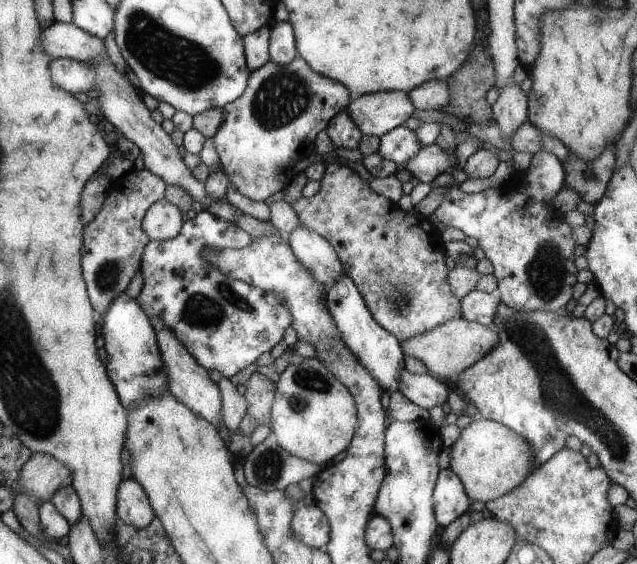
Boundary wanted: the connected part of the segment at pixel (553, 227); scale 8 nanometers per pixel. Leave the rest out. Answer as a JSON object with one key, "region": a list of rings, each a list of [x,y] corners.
{"region":[[[539,150],[533,154],[526,172],[521,172],[516,164],[514,168],[517,170],[498,188],[466,194],[454,186],[446,191],[442,203],[427,218],[434,226],[439,223],[448,228],[452,226],[478,240],[479,248],[492,263],[492,273],[498,282],[496,293],[502,304],[512,306],[514,310],[560,310],[573,298],[573,286],[578,275],[574,260],[574,250],[578,246],[572,235],[574,228],[552,206],[554,196],[561,192],[567,181],[565,167],[562,166],[561,159],[556,158],[554,154]]]}

